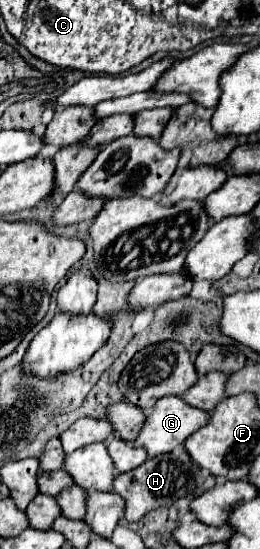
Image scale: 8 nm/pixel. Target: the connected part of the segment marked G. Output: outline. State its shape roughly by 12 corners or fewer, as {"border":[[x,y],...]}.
{"border":[[163,396],[133,442],[171,452],[211,418],[181,396]]}

